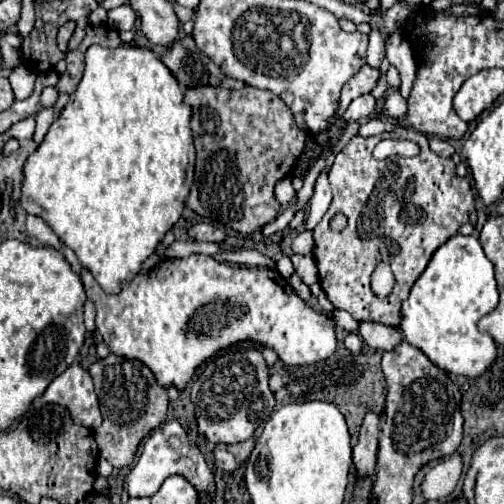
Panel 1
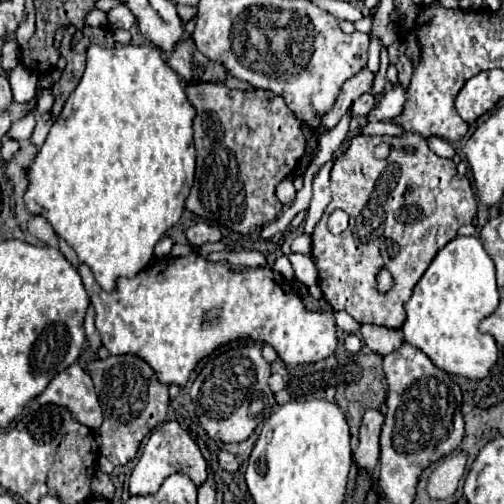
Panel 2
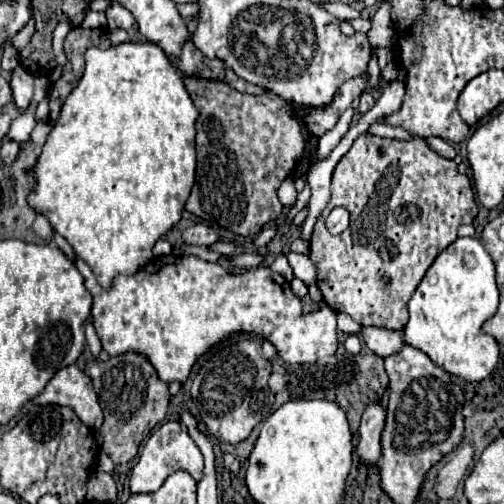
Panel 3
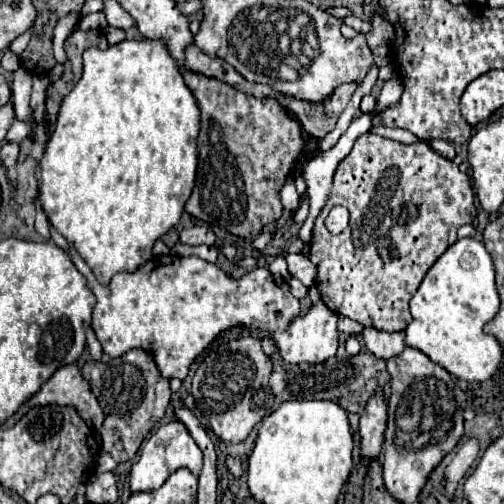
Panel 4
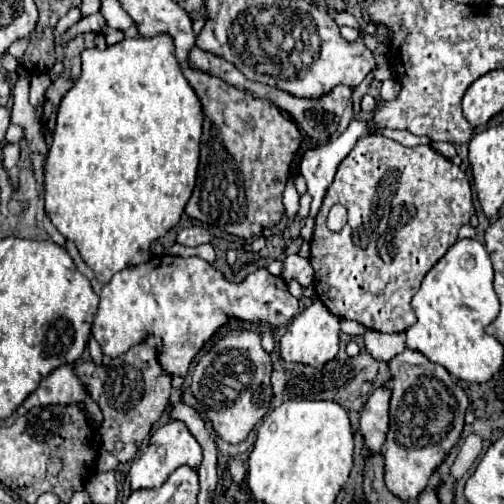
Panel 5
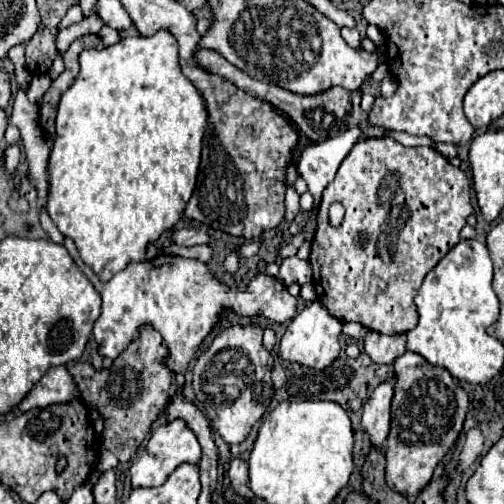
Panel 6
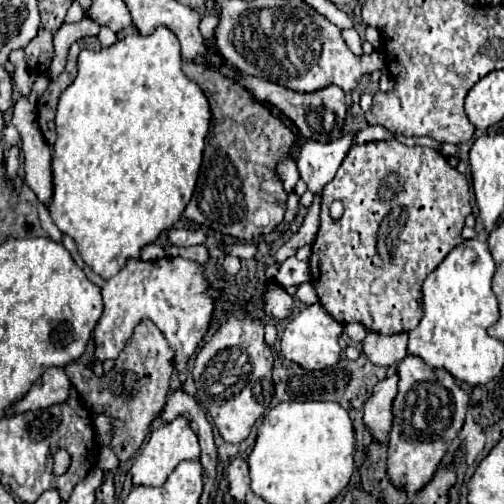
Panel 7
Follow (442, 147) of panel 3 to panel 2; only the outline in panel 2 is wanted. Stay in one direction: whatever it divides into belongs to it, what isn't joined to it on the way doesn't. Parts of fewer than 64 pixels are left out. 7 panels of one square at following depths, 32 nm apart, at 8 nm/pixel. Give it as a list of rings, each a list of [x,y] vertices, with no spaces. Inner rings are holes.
[[[428,138],[428,146],[442,158],[454,158],[454,154],[456,154],[454,148],[450,146],[450,142],[446,142],[442,138]]]

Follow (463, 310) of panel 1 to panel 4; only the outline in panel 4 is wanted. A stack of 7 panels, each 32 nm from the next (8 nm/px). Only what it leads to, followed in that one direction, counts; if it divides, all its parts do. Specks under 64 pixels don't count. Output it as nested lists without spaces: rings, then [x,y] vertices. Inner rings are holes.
[[[460,238],[436,260],[412,296],[410,312],[414,320],[404,330],[406,346],[424,352],[434,364],[440,364],[456,378],[484,382],[502,362],[502,346],[482,330],[498,314],[498,304],[490,254],[482,242]]]

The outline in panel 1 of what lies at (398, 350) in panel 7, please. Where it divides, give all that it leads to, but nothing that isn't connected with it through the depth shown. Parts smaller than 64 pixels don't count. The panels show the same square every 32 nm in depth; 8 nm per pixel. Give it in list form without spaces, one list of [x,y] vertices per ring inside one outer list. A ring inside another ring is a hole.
[[[362,322],[358,332],[360,332],[360,336],[364,338],[364,342],[366,342],[370,348],[382,350],[382,352],[394,350],[394,348],[404,340],[400,328],[392,328],[392,326],[384,326],[384,324]]]

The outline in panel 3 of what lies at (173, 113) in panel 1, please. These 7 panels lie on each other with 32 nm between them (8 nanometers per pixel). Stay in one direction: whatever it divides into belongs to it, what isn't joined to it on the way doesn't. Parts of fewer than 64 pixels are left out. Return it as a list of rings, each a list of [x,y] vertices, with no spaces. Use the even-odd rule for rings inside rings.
[[[122,42],[118,46],[110,46],[108,50],[100,50],[96,46],[88,48],[84,54],[86,60],[86,68],[84,68],[84,76],[80,78],[78,86],[68,94],[68,98],[62,104],[60,116],[52,128],[52,132],[48,134],[48,140],[42,148],[42,154],[36,162],[34,168],[34,178],[36,178],[36,188],[34,192],[28,196],[28,202],[34,210],[40,210],[52,224],[52,228],[62,234],[70,246],[74,248],[74,252],[92,268],[96,280],[100,282],[100,286],[110,288],[112,278],[116,274],[134,274],[138,272],[146,262],[152,260],[152,246],[156,244],[158,238],[162,238],[174,224],[178,224],[184,204],[190,196],[192,184],[194,184],[194,174],[196,174],[196,120],[198,120],[198,110],[192,102],[192,96],[188,94],[182,74],[178,72],[178,68],[172,64],[170,56],[160,48],[160,44],[156,42]]]

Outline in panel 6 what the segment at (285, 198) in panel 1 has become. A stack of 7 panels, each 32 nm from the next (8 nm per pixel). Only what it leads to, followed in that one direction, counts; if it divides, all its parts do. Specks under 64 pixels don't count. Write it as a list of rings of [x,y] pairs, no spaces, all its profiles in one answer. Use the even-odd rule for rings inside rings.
[[[288,188],[288,190],[286,190],[286,222],[292,222],[294,216],[298,214],[298,210],[300,210],[298,198],[300,198],[300,196],[296,194],[294,188]]]

